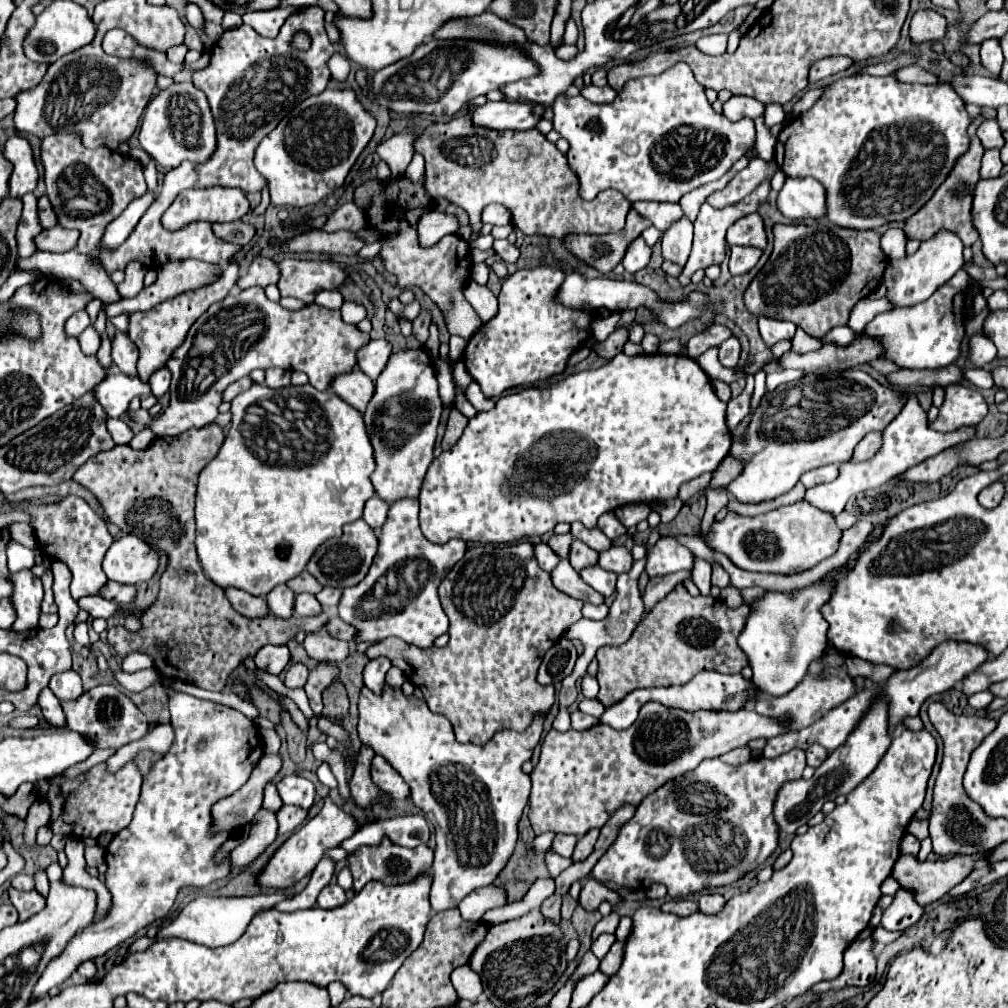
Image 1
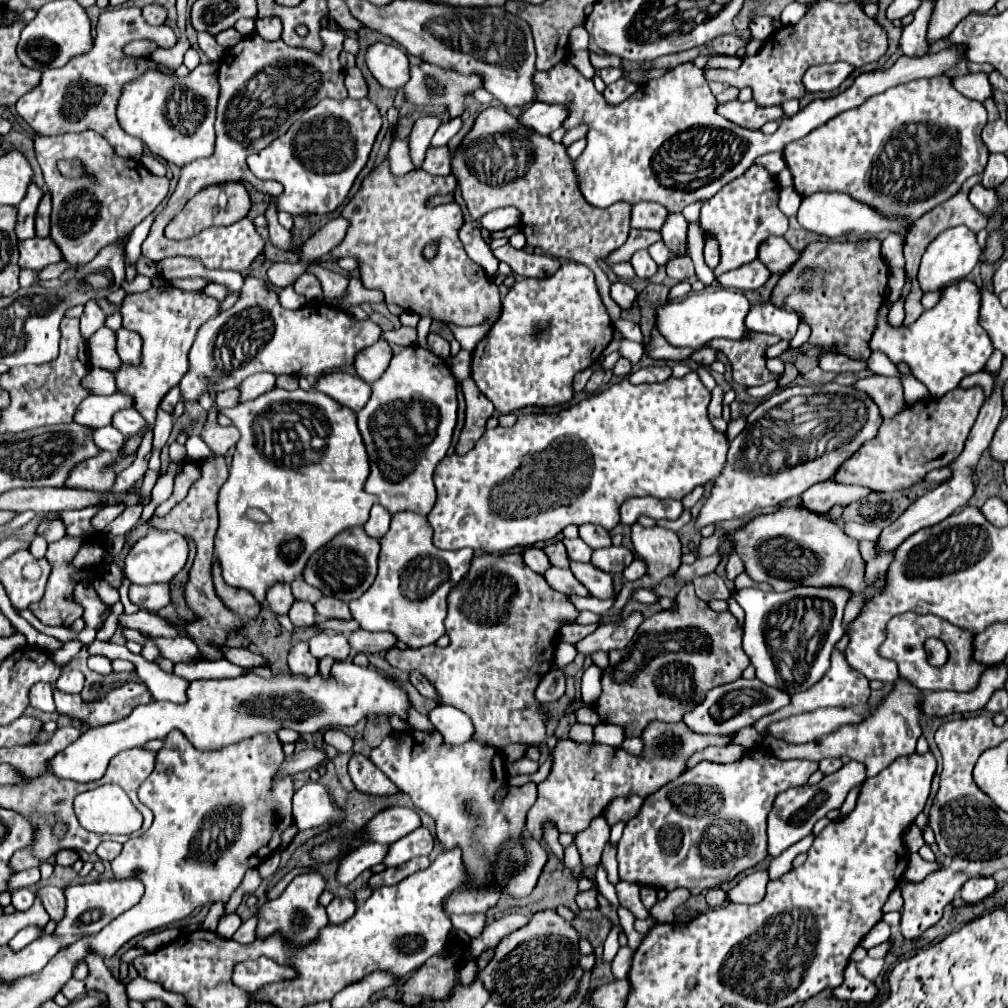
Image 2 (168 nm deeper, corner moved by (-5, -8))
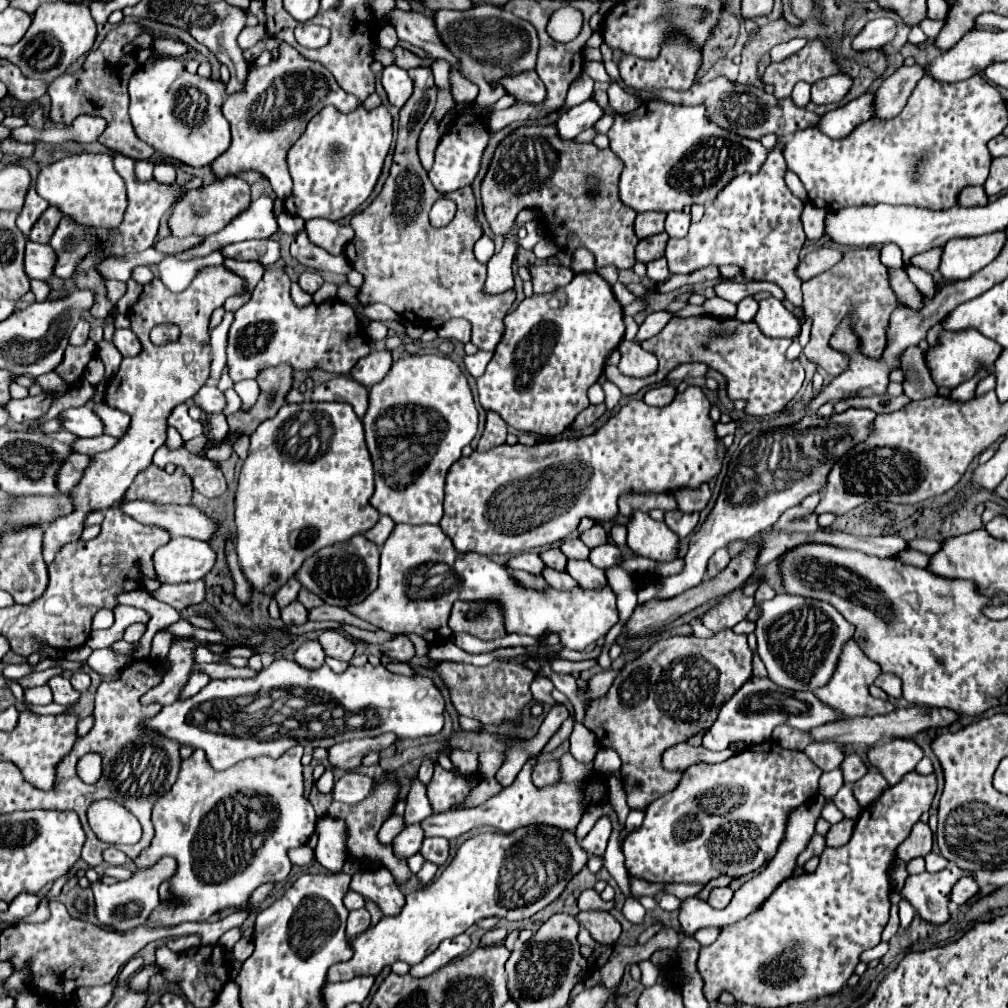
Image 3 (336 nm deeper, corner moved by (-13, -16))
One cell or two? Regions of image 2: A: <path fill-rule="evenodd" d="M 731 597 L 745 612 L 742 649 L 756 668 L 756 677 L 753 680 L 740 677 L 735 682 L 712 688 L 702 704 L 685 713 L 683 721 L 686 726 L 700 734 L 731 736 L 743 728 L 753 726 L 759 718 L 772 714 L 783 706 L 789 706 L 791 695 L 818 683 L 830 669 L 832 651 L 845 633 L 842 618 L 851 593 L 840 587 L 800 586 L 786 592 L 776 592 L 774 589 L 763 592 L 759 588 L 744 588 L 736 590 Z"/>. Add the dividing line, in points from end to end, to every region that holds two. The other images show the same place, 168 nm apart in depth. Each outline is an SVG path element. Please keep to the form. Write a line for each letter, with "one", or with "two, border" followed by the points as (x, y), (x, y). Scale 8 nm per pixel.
A: two, border (755, 678), (757, 677), (768, 685), (786, 691), (790, 695)

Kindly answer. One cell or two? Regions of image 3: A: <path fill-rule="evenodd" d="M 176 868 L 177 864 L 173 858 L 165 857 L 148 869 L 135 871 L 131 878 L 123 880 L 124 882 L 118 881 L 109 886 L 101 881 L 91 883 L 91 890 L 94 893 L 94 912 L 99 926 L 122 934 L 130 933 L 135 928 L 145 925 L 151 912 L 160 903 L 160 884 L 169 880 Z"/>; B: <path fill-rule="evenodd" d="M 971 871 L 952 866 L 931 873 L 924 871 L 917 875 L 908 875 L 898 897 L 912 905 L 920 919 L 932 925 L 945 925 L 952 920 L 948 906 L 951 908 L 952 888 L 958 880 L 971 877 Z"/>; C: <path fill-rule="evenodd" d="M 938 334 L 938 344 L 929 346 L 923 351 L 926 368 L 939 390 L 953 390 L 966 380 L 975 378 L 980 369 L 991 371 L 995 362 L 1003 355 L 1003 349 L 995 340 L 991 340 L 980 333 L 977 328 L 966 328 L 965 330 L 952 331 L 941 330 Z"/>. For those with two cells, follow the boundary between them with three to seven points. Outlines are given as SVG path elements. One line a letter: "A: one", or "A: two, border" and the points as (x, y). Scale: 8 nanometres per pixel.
A: one
B: one
C: one

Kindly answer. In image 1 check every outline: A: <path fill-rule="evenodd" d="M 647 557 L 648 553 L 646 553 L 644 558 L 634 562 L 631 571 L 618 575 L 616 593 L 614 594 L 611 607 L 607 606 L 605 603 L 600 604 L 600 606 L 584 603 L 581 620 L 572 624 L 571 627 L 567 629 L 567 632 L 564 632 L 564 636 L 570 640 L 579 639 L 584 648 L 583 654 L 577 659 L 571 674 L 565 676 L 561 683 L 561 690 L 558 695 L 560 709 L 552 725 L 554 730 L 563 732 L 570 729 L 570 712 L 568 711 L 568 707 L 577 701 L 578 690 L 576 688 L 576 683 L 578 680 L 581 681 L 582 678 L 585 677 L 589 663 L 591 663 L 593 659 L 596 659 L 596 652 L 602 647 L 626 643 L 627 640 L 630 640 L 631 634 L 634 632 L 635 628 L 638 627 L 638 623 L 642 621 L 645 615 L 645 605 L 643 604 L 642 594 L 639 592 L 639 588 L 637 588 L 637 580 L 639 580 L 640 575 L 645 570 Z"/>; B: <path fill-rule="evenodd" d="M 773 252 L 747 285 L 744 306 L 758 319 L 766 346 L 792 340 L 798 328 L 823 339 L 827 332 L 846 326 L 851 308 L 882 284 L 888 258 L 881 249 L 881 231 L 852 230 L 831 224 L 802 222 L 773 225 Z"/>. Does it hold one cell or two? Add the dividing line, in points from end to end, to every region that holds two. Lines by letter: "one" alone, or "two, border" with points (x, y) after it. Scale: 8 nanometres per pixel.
A: two, border (610, 607), (604, 618), (594, 620), (582, 617)
B: two, border (757, 318), (760, 315), (770, 316), (775, 319), (788, 320), (798, 327)

